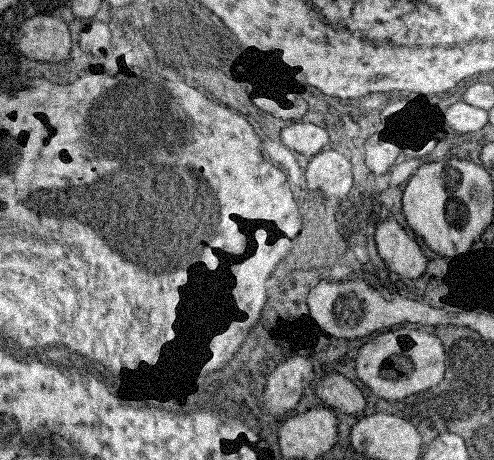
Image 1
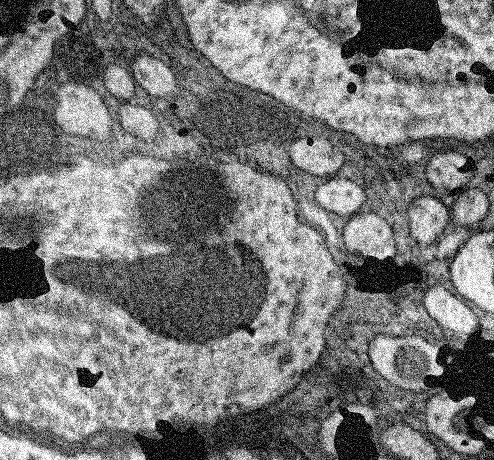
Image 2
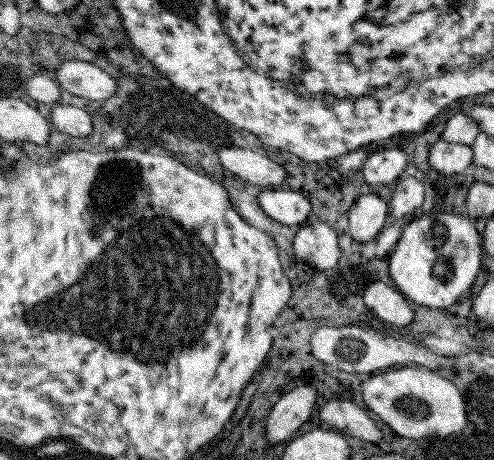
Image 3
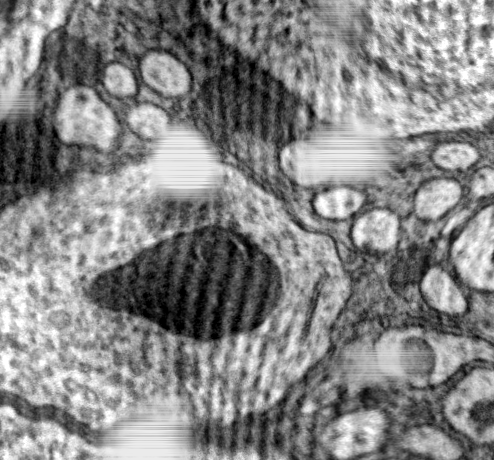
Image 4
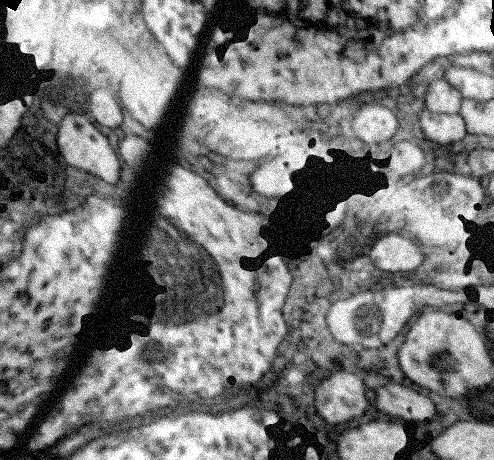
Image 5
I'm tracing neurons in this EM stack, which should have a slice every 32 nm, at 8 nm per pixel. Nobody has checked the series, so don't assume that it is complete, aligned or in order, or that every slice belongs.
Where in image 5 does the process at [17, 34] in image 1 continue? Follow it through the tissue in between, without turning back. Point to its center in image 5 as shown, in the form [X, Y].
[83, 144]

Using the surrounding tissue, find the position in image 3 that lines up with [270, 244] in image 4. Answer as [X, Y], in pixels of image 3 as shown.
[205, 229]

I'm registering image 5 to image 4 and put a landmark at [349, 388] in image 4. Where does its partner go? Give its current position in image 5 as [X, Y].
[319, 358]

